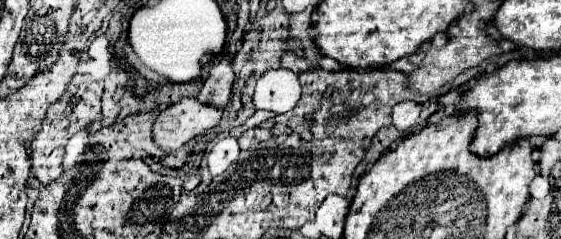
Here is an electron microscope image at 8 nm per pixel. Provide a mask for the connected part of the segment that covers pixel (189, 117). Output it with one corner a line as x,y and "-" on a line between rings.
183,98
157,116
153,124
153,142
165,152
175,152
189,140
215,128
221,114
219,108
199,104
195,98

